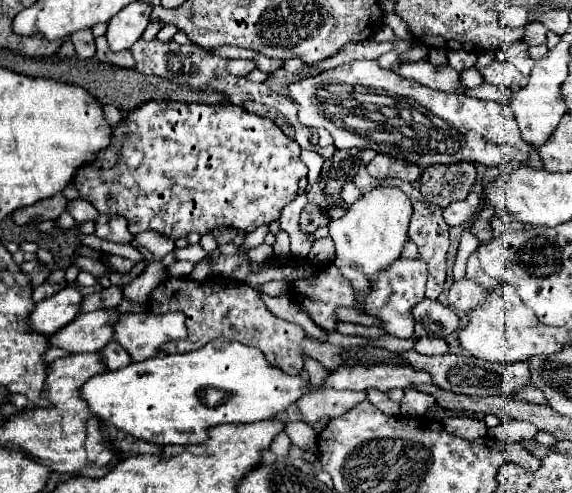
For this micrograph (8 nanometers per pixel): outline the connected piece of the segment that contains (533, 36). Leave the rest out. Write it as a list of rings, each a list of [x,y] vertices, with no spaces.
[[[533,22],[525,26],[523,41],[528,45],[540,45],[547,42],[548,29],[540,22]]]

